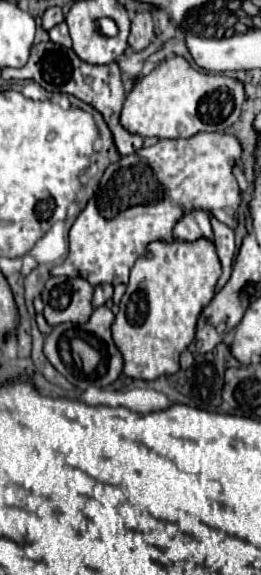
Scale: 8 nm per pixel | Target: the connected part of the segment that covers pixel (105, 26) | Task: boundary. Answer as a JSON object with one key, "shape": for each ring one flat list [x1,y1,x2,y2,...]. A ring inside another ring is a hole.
{"shape":[[108,17,98,19,98,29,100,29,100,33,106,35,106,37,114,37,114,35,118,35,118,27,116,27,114,19,108,19]]}

